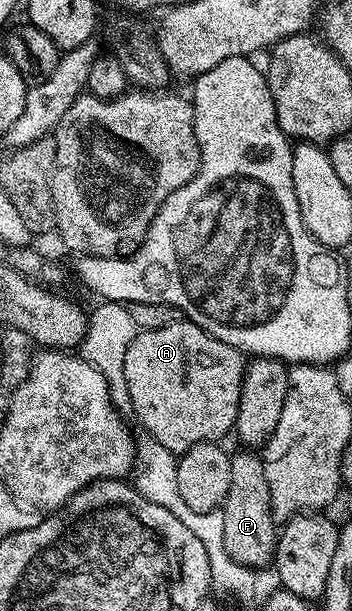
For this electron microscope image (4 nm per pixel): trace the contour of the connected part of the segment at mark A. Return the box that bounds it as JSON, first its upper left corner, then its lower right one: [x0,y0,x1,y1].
[123,321,247,453]

